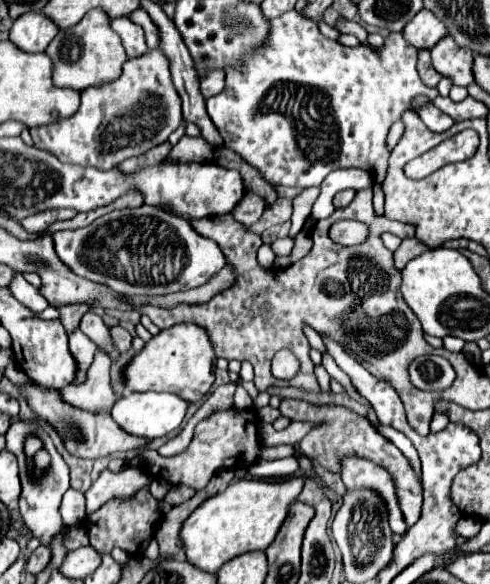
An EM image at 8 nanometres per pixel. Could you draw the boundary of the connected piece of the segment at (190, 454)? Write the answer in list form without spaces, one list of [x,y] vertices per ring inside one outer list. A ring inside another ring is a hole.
[[[226,409],[226,411],[218,411],[214,415],[210,415],[208,419],[200,421],[196,425],[196,433],[194,439],[190,443],[190,447],[180,453],[174,455],[170,459],[162,457],[158,451],[152,449],[144,449],[140,455],[144,459],[146,469],[158,479],[166,479],[172,485],[188,485],[196,491],[200,491],[210,477],[220,471],[220,469],[238,469],[238,467],[250,467],[256,459],[282,459],[282,457],[292,457],[294,447],[290,445],[280,445],[280,447],[264,447],[258,441],[258,423],[252,411],[238,411],[238,409]]]

